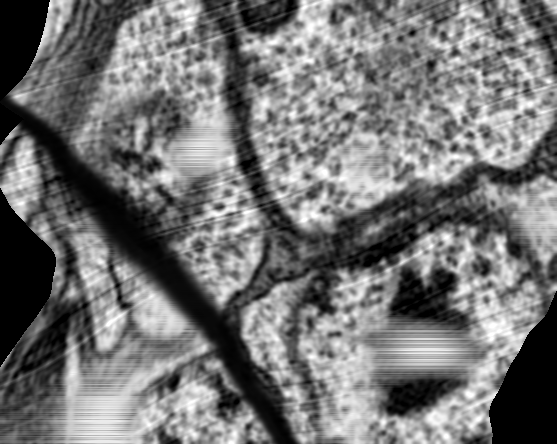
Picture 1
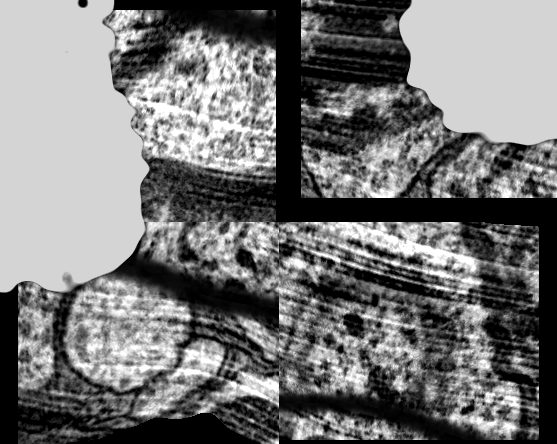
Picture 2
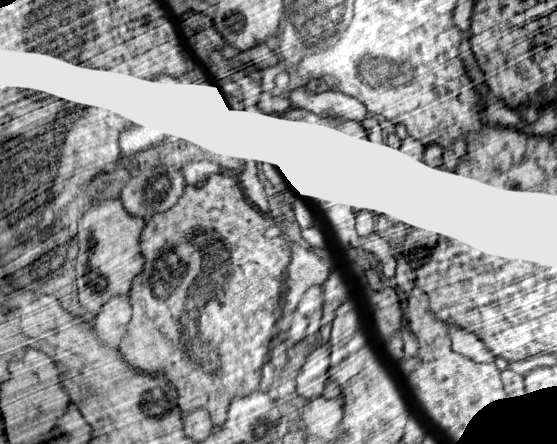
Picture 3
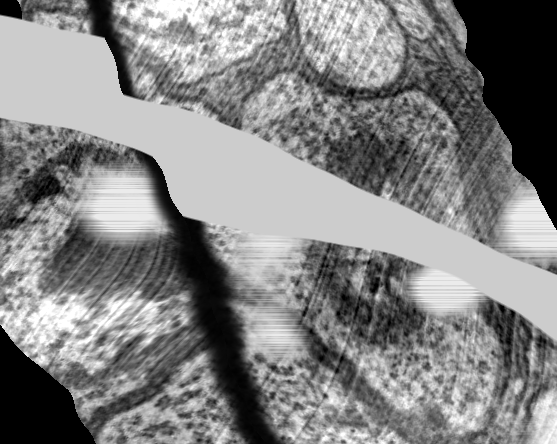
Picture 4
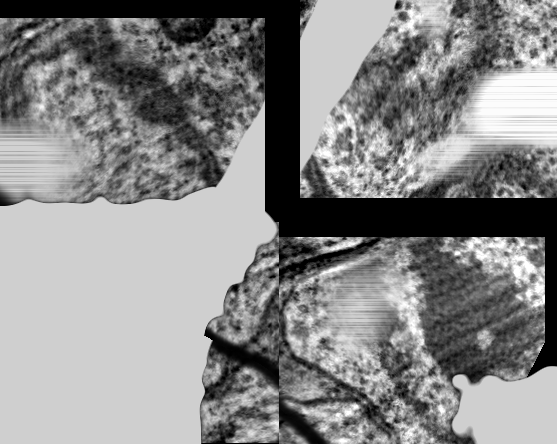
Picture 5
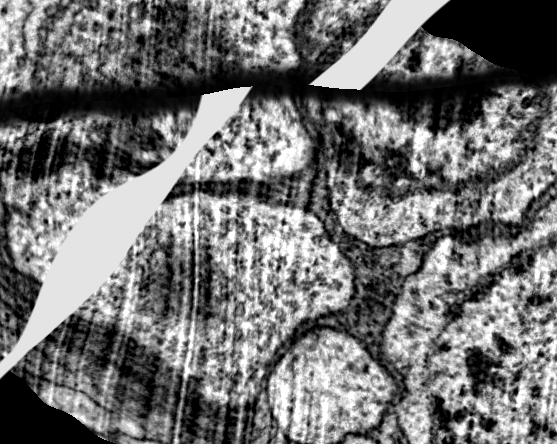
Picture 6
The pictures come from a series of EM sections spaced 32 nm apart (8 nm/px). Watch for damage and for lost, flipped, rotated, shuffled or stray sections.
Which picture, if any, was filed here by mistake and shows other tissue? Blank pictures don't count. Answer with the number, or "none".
3

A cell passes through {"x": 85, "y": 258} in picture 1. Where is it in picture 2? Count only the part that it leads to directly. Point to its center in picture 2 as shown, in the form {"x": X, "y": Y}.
{"x": 202, "y": 362}

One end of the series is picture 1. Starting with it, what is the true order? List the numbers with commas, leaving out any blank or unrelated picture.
1, 4, 6, 5, 2

